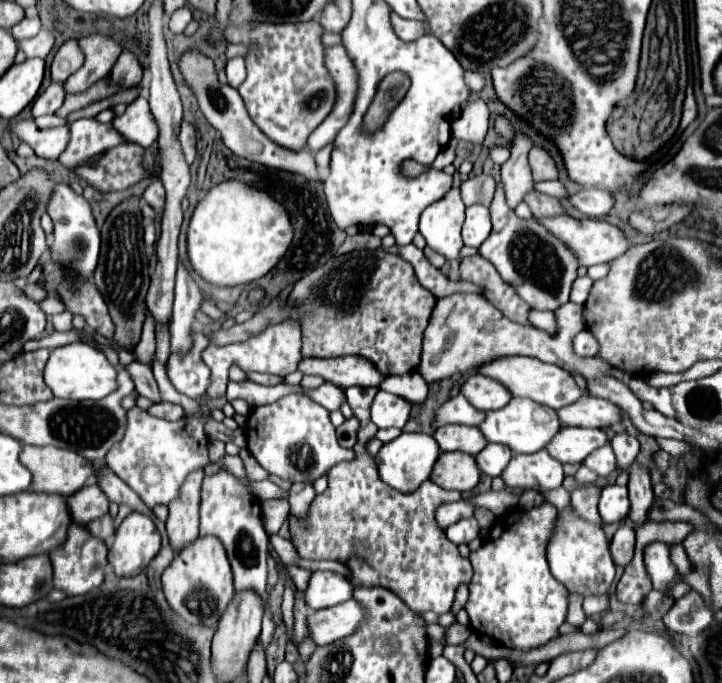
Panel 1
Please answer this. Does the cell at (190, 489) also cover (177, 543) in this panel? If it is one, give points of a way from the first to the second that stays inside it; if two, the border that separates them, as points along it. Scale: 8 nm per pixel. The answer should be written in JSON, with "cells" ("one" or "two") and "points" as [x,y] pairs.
{"cells":"one","points":[[179,530]]}

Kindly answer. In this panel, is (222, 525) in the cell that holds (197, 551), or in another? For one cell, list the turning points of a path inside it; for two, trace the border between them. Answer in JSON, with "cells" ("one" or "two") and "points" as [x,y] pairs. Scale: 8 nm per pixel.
{"cells":"two","points":[[199,535],[217,536],[221,540],[221,543],[223,543],[223,545],[225,546],[231,564],[231,569],[233,572],[233,583],[235,591]]}

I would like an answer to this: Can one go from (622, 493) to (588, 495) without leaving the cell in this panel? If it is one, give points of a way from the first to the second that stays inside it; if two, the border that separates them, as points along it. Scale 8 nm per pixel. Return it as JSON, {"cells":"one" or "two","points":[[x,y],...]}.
{"cells":"two","points":[[603,525],[598,510],[598,504],[604,484]]}

